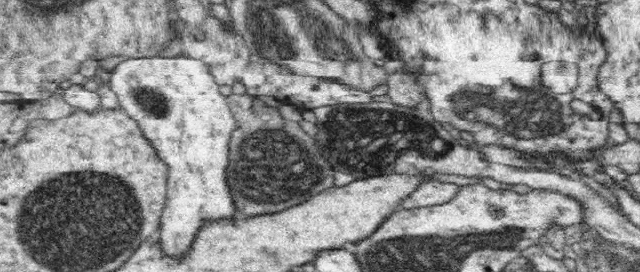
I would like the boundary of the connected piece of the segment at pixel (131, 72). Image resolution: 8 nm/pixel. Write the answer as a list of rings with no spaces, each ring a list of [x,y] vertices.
[[[187,57],[131,58],[111,71],[109,87],[119,106],[139,122],[143,134],[169,166],[167,206],[161,218],[162,249],[181,255],[191,246],[204,219],[233,219],[231,191],[225,182],[227,146],[235,119],[205,62]]]

